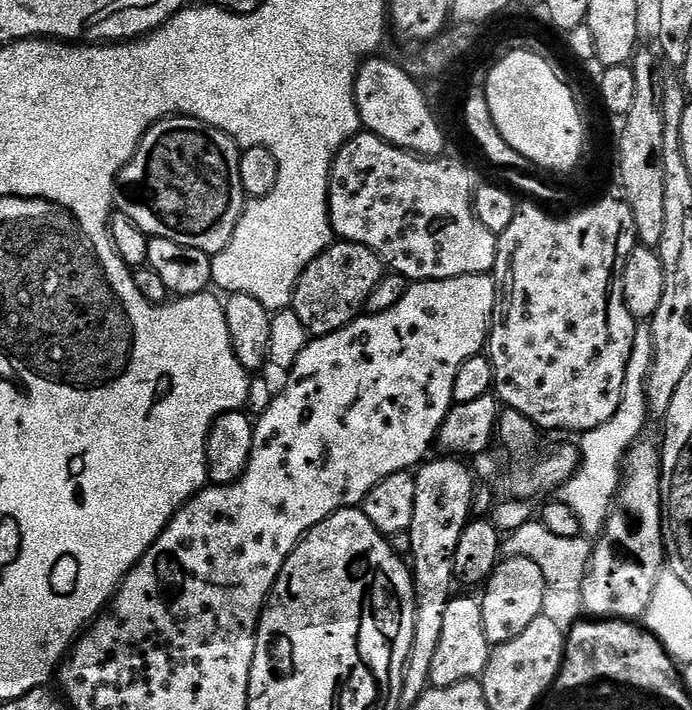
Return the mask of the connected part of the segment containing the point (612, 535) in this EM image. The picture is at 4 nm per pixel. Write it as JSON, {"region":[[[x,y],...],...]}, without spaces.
{"region":[[[641,438],[626,453],[626,479],[618,493],[618,499],[607,517],[606,523],[595,541],[592,560],[588,563],[588,575],[580,587],[578,599],[584,603],[589,617],[597,620],[639,621],[648,612],[656,583],[665,571],[664,544],[666,548],[666,516],[662,511],[661,445],[649,438]]]}

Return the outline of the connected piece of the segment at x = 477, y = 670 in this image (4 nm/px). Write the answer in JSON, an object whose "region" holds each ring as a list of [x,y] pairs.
{"region":[[[457,595],[446,606],[446,615],[442,617],[442,638],[438,641],[434,662],[430,662],[429,685],[445,688],[483,677],[492,649],[493,645],[486,638],[486,626],[482,622],[480,600],[477,597]]]}

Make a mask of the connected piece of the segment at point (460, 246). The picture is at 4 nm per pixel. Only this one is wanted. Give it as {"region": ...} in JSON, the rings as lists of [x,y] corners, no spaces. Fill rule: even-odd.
{"region":[[[364,130],[346,141],[336,153],[336,159],[332,161],[331,180],[329,182],[329,218],[332,220],[332,231],[341,241],[349,244],[361,244],[376,253],[385,265],[395,275],[403,276],[409,282],[422,280],[449,280],[459,276],[483,276],[491,273],[496,266],[496,236],[482,222],[478,222],[476,205],[474,203],[474,183],[472,184],[472,172],[460,160],[448,160],[449,158],[429,158],[418,156],[415,152],[408,152],[405,148],[399,148],[388,144],[381,136],[375,136],[370,131]]]}

